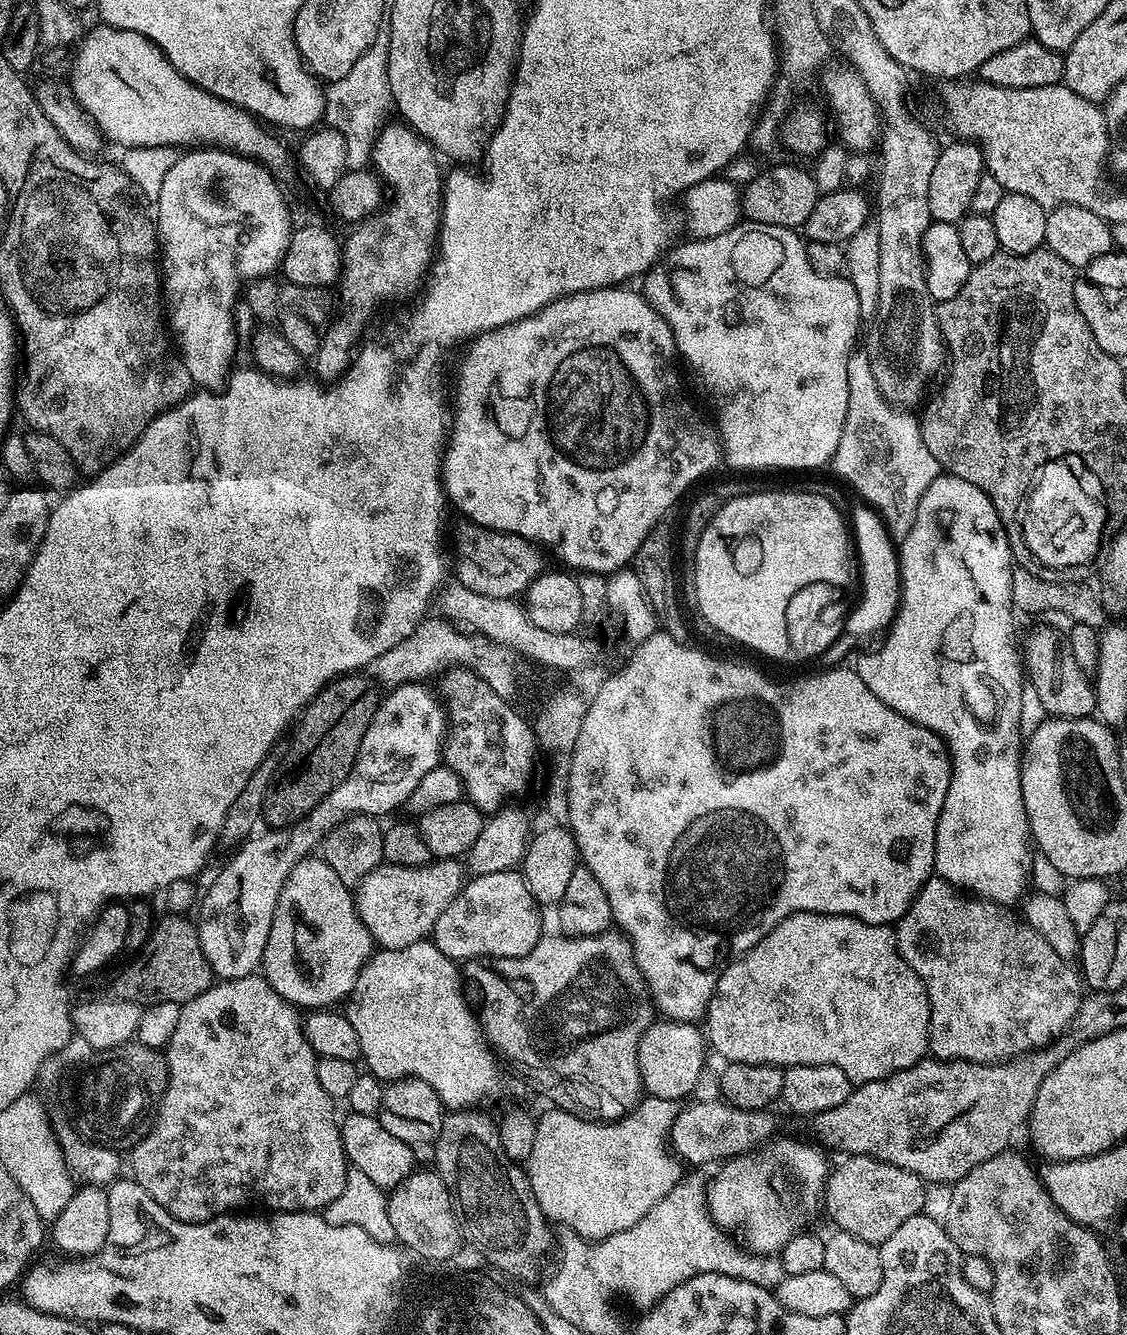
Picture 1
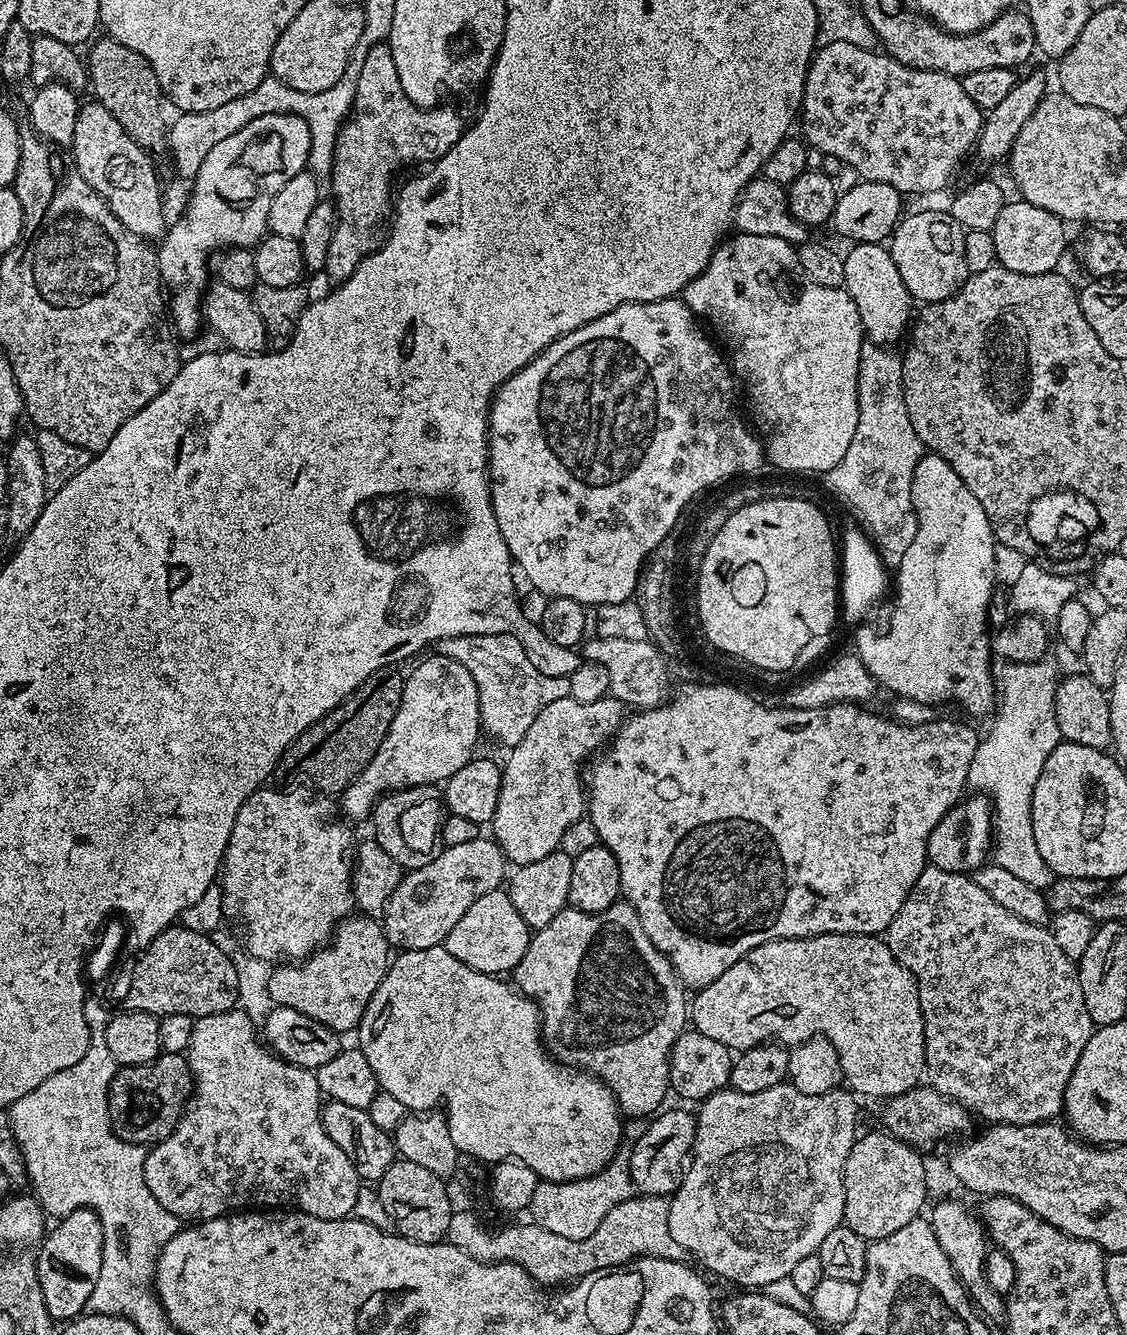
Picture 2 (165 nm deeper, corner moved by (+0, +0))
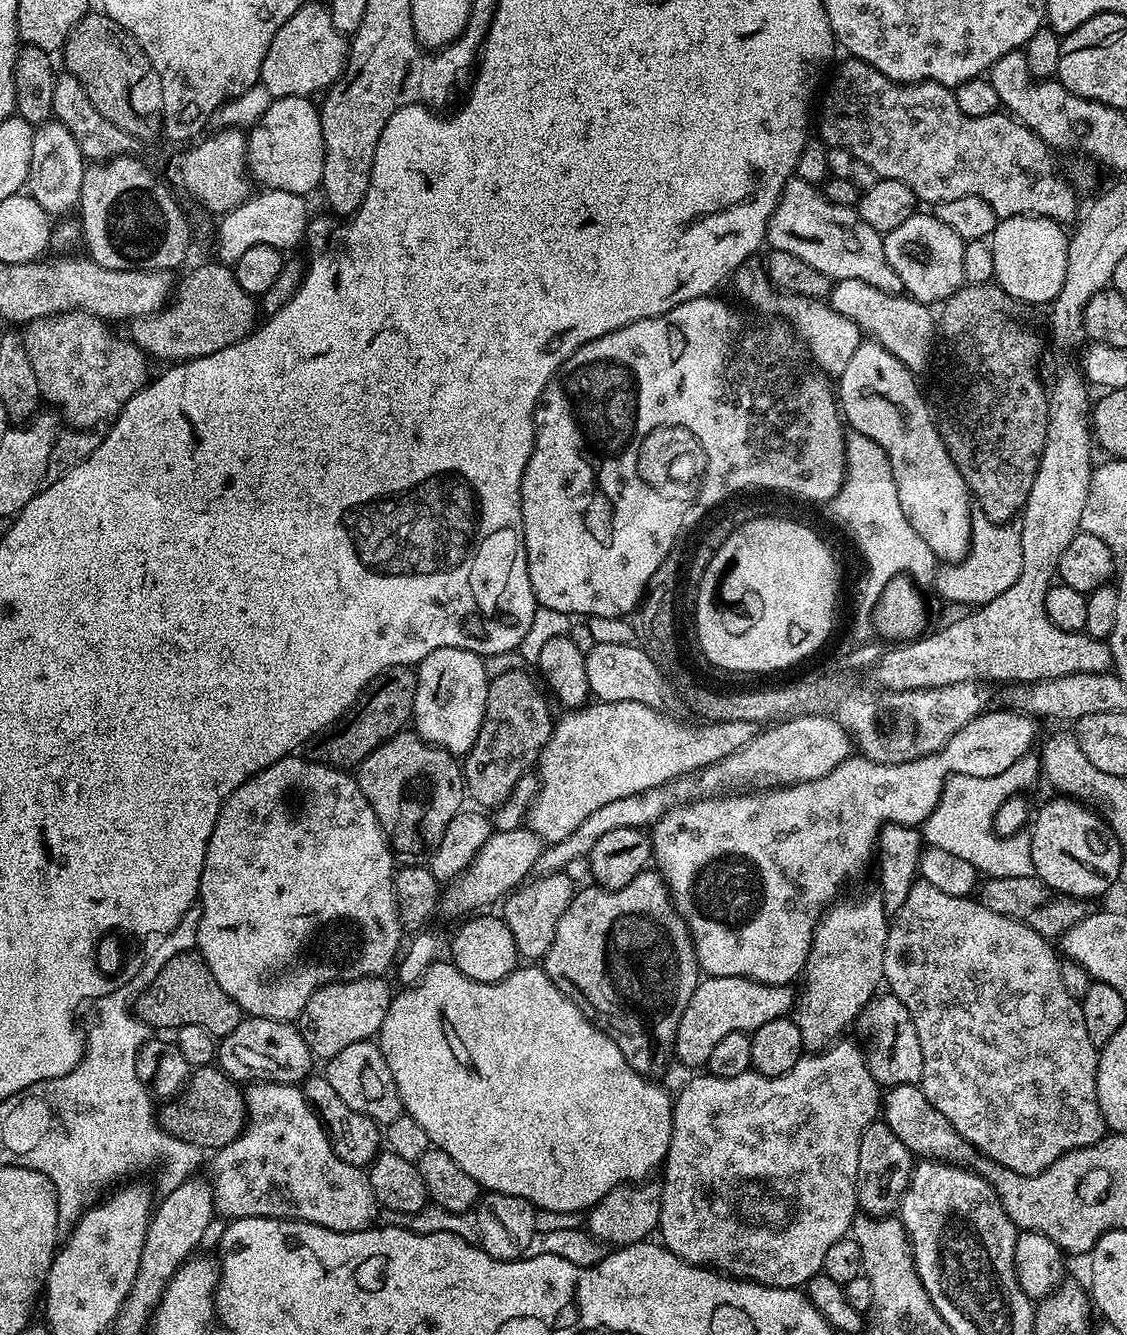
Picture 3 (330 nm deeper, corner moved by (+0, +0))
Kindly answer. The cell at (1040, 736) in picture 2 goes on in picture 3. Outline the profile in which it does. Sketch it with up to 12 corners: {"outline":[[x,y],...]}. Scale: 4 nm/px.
{"outline":[[1040,757],[990,778],[958,772],[924,819],[924,844],[991,878],[1036,871],[1027,835],[996,815],[1042,776]]}

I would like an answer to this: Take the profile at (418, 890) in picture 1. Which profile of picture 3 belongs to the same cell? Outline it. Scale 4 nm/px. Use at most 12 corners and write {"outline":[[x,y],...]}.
{"outline":[[493,831],[443,889],[439,911],[464,918],[533,875],[540,837]]}

